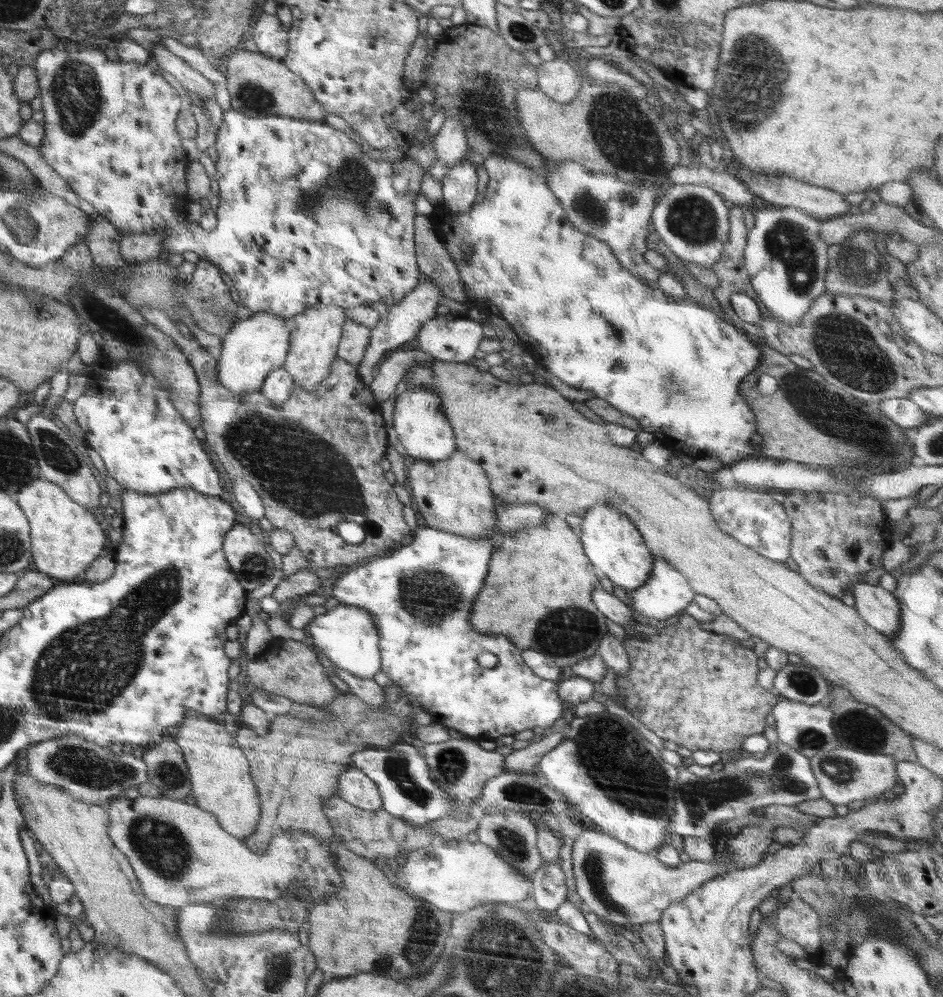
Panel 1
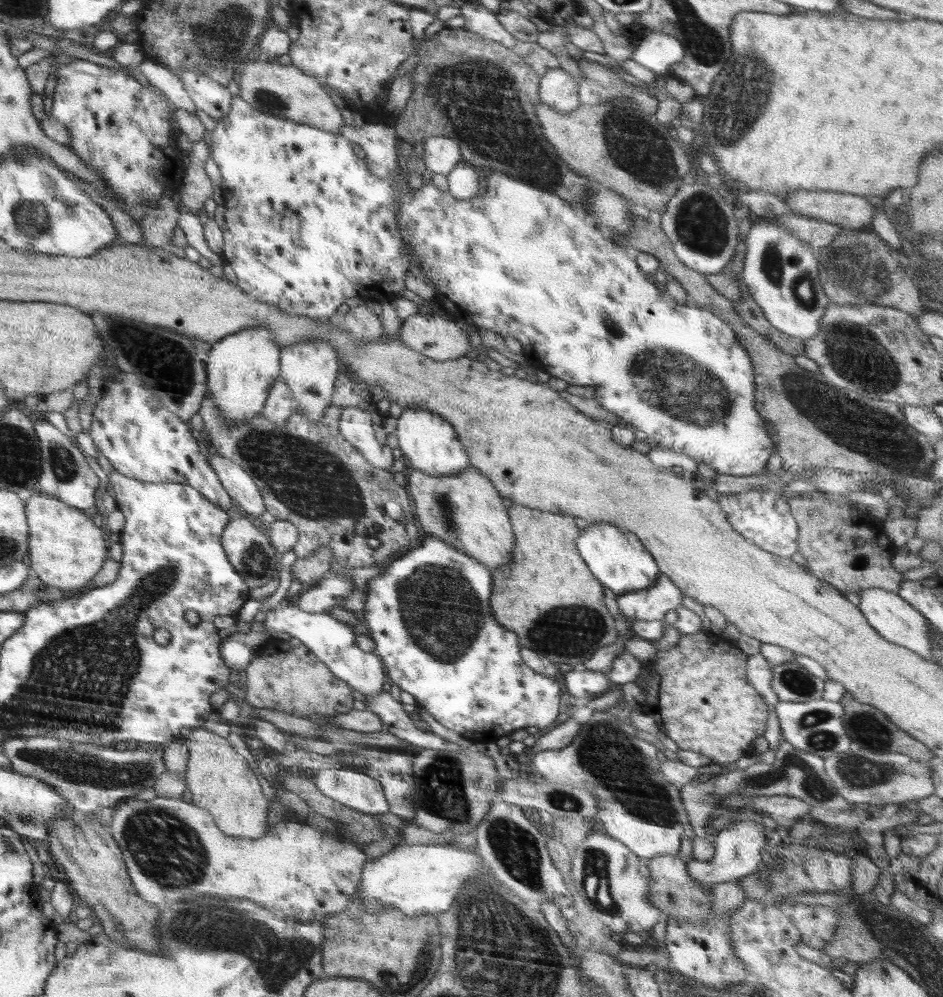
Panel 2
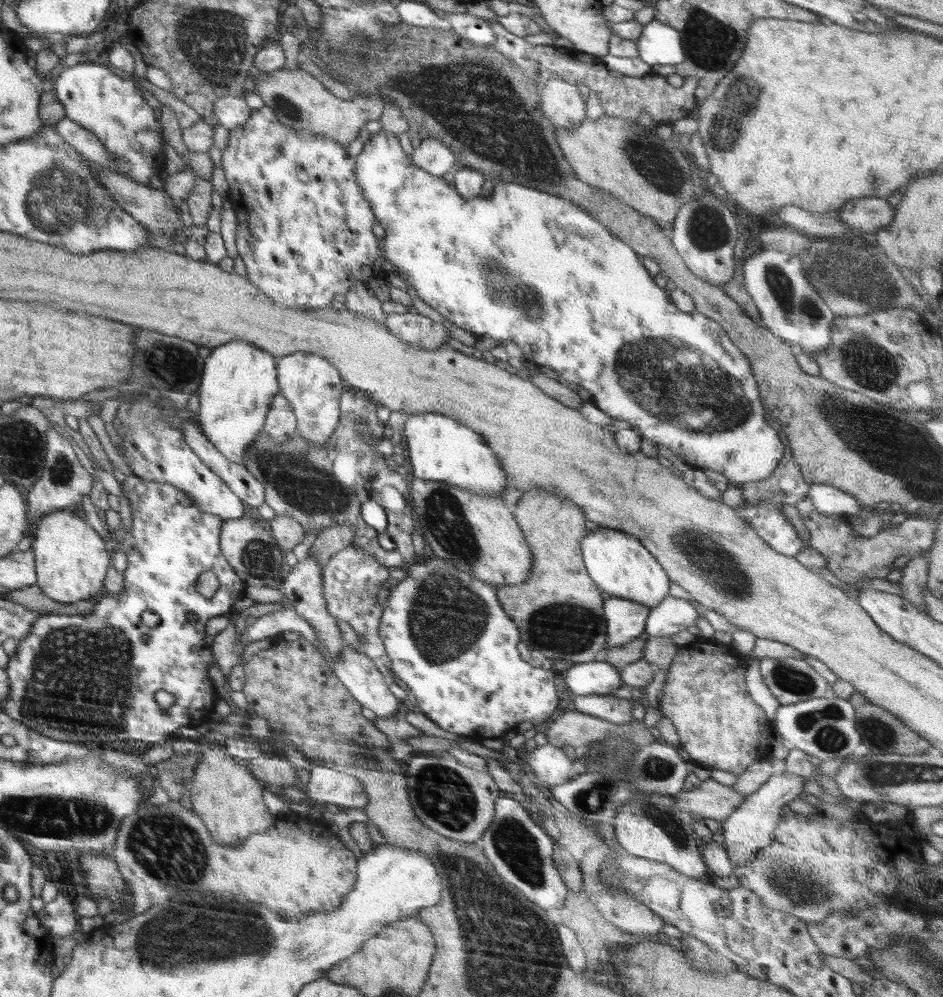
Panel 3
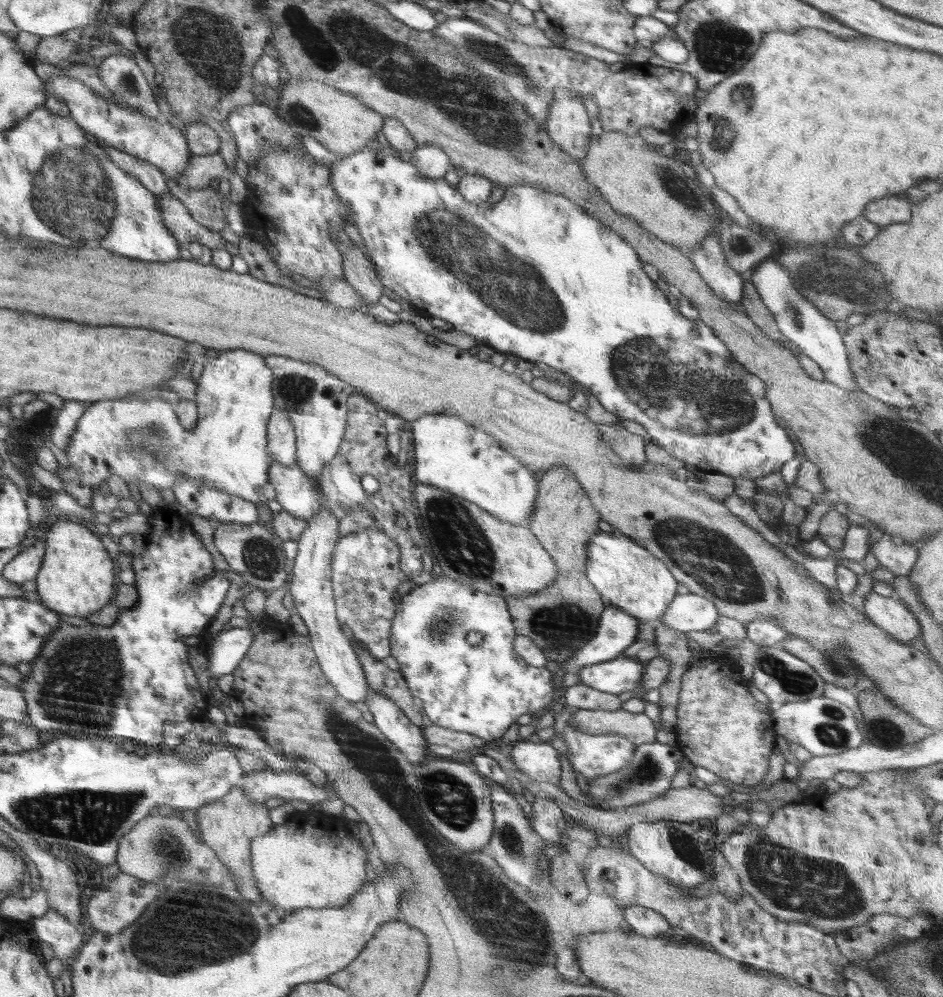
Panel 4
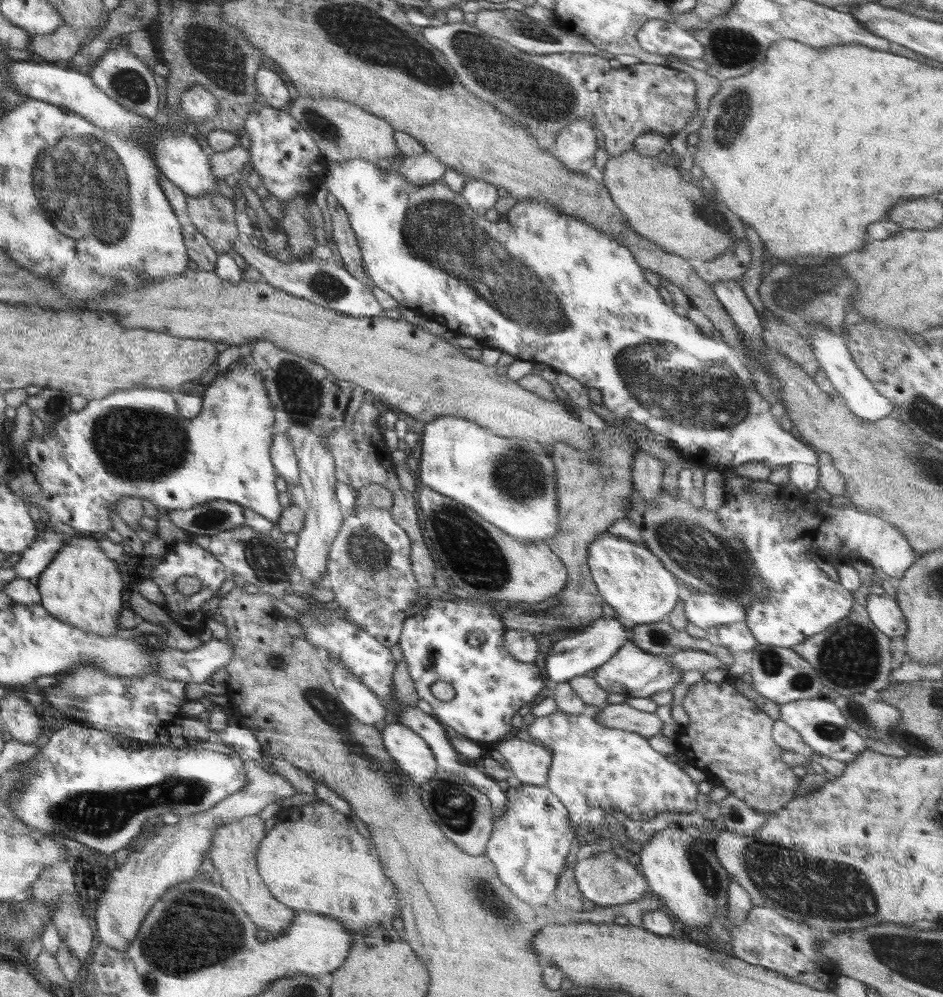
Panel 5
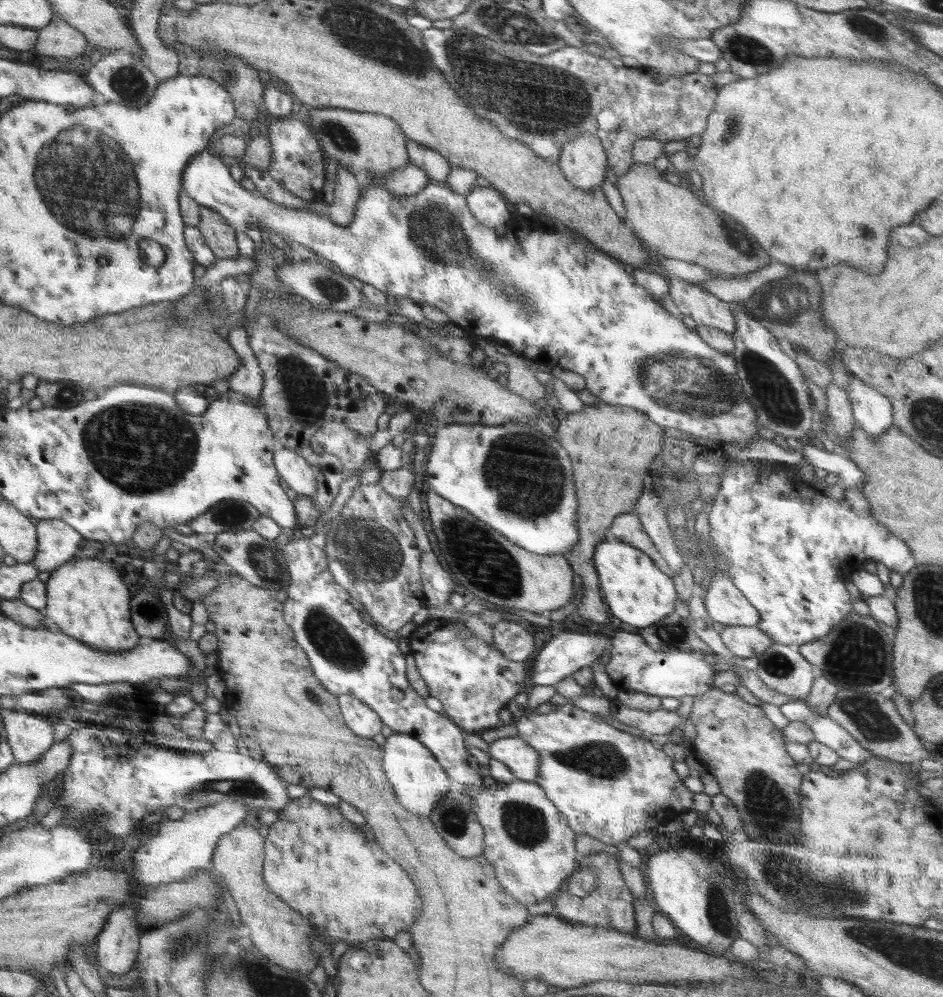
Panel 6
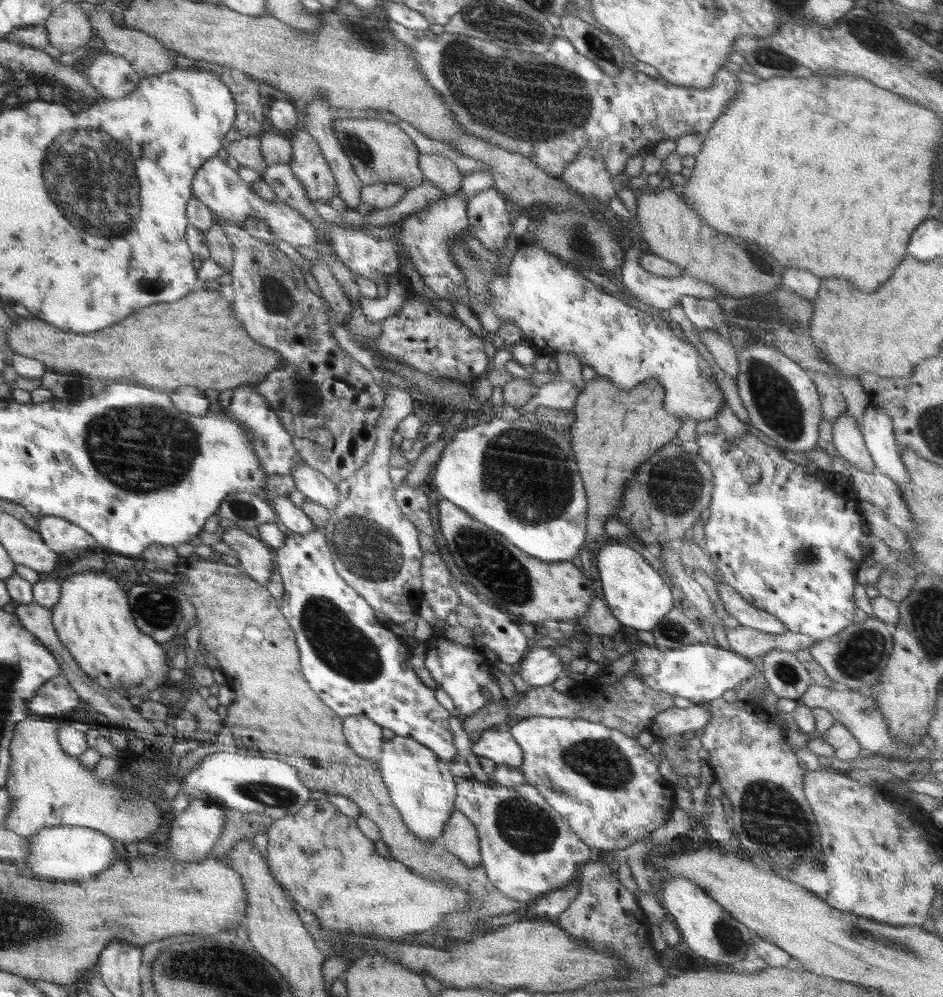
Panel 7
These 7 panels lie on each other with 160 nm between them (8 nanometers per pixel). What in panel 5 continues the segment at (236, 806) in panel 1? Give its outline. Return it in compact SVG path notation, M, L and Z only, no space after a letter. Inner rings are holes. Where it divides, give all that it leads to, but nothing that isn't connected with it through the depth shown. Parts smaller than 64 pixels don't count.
M259 815L240 817L238 820L220 825L213 834L213 845L209 850L215 869L221 874L220 884L240 904L242 910L257 926L257 930L267 930L269 936L284 935L285 930L293 925L297 912L279 902L269 892L269 887L257 869L257 850L264 840L264 820Z

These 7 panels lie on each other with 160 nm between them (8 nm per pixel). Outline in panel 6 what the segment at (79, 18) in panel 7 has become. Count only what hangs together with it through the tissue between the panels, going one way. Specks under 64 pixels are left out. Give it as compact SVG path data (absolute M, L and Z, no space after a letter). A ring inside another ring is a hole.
M54 17L49 25L38 30L37 44L33 53L50 57L65 56L68 59L81 55L89 41L79 30L65 20Z

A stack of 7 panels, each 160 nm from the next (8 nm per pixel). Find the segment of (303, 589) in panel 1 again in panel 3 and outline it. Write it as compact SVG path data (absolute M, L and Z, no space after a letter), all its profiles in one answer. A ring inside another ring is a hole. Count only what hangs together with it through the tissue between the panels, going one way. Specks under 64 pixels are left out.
M340 524L323 530L312 544L309 552L314 555L322 566L335 553L344 551L354 540L354 529L349 524Z

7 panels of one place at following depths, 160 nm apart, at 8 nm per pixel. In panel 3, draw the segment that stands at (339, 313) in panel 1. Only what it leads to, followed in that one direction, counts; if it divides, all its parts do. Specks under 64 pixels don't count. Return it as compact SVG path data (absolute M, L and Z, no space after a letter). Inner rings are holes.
M297 352L283 356L277 365L278 370L282 370L281 393L292 406L296 418L296 435L308 440L310 446L318 446L318 450L322 450L341 421L341 394L348 384L337 367L319 354Z

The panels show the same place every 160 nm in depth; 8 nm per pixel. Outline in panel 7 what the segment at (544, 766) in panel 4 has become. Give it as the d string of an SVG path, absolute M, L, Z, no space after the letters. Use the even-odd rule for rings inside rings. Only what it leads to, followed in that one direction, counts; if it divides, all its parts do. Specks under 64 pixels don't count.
M499 728L482 731L470 752L477 756L485 756L497 765L508 765L520 769L523 763L522 747L510 731L499 731Z

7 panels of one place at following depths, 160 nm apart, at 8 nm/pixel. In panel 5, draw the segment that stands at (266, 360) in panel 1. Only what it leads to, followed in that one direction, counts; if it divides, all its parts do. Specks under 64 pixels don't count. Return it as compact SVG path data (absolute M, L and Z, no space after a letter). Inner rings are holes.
M232 363L230 368L223 373L213 373L216 374L216 378L212 376L212 382L210 382L210 378L208 379L205 390L204 397L202 397L202 410L195 418L184 418L182 417L181 412L178 412L178 404L176 404L176 398L178 398L178 394L170 394L170 390L144 390L144 388L134 388L134 390L118 390L118 392L114 392L114 394L108 394L106 398L102 398L102 400L94 400L88 402L88 405L81 410L76 412L70 412L68 415L62 417L58 423L54 425L48 426L48 429L44 428L44 436L43 438L37 438L34 430L30 428L31 438L28 440L27 444L25 443L21 451L18 452L14 450L12 454L12 468L10 471L3 477L3 482L6 482L8 486L14 490L14 492L20 495L22 498L30 500L30 502L34 502L36 506L40 509L42 513L48 514L48 516L56 517L60 522L66 523L68 526L74 527L80 534L87 535L92 532L103 532L105 533L108 529L112 528L112 523L110 522L110 517L108 517L108 506L115 506L114 510L117 512L117 502L120 498L126 497L136 497L141 499L150 500L152 504L154 504L157 508L162 508L167 512L169 510L188 510L197 504L204 504L204 502L208 502L209 500L229 500L230 502L237 502L242 506L252 509L254 512L258 514L262 514L264 518L270 519L271 521L277 522L280 518L281 514L284 512L284 508L278 504L278 490L276 490L276 486L274 486L274 480L276 480L276 476L274 476L274 466L272 466L273 462L270 462L270 454L272 451L270 450L270 442L272 442L272 426L274 426L274 416L272 416L272 408L270 408L270 399L268 398L268 393L265 387L265 384L261 381L259 377L259 370L254 366L250 365L239 365L238 363Z

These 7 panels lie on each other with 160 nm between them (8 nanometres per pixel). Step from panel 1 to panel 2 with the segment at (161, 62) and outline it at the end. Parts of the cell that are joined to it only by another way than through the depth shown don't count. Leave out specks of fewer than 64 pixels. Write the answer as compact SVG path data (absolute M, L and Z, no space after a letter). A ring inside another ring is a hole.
M182 70L177 76L185 88L189 89L190 98L200 110L218 120L229 111L232 95L222 83L216 82L202 74Z

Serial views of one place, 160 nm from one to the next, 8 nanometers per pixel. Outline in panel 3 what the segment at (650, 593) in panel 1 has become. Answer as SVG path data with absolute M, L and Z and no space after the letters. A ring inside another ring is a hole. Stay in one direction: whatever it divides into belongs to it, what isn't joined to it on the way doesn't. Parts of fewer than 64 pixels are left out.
M610 597L603 604L607 620L607 641L604 650L622 646L645 632L652 608L620 597Z

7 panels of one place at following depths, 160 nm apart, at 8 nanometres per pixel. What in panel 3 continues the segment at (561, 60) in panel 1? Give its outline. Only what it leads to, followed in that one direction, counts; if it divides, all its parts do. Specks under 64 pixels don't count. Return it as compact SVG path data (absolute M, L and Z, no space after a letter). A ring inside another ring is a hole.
M552 76L540 89L541 109L549 122L571 129L586 118L585 100L576 85Z

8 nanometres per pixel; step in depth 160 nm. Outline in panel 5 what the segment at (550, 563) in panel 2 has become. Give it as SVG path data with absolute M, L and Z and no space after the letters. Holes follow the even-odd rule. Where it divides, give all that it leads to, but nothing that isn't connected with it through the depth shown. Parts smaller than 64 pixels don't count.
M607 426L606 431L591 430L594 450L576 451L574 447L558 442L552 448L554 475L556 475L557 515L559 529L552 538L544 543L566 567L568 580L558 593L560 604L552 606L552 610L544 616L536 614L520 614L518 610L506 610L502 614L503 624L507 629L520 628L532 634L540 632L576 632L588 628L597 618L602 616L602 605L605 600L600 596L597 586L592 580L587 563L589 546L615 521L626 518L631 505L632 492L632 457L640 449L636 449L631 437L614 426Z

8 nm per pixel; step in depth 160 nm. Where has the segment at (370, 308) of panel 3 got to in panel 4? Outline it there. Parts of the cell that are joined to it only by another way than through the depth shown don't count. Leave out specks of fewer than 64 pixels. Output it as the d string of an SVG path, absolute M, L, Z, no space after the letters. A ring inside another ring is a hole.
M358 247L346 249L342 254L344 254L344 279L357 292L359 308L368 309L368 305L379 302L385 286L376 274L372 263Z

